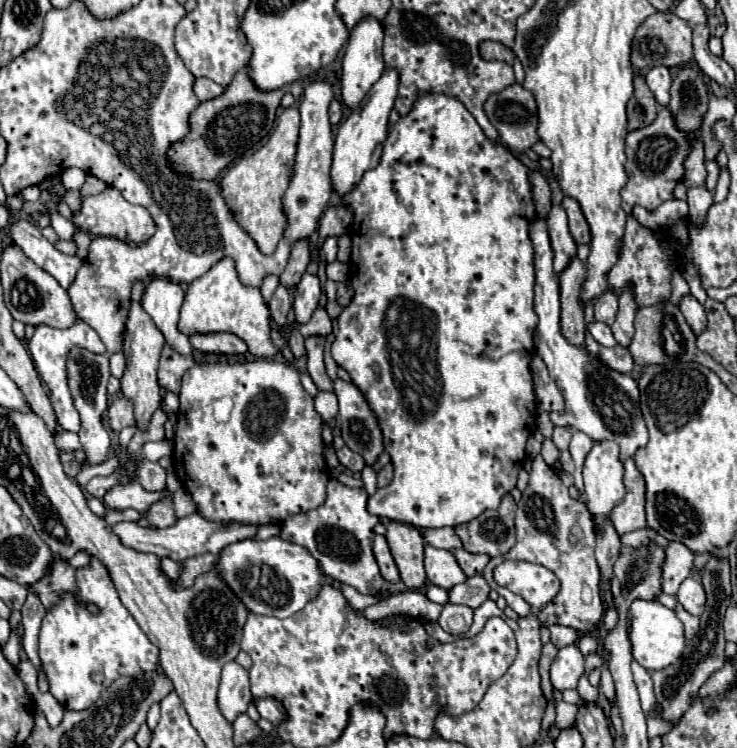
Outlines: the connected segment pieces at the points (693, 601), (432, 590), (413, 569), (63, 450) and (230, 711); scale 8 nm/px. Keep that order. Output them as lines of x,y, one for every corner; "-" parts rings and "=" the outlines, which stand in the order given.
694,577
684,579
684,583
682,583
680,589
678,589
676,599
678,599
678,603
680,603
690,615
696,615
696,617
702,615
704,605
706,605
704,587
702,587
702,583
696,581
=
429,585
426,590
426,596
435,603
446,603
448,601
449,590
=
388,521
386,541
400,569
402,583
408,589
422,589
426,585
426,573
422,565
422,559
424,559
422,533
412,525
406,525
400,521
=
64,431
55,435
54,440
62,463
74,461
74,451
84,451
84,447
80,447
79,436
74,432
=
230,661
222,671
222,681
218,689
220,713
224,715
224,719
228,719
228,723
234,723
238,715
246,713
250,701
252,693
248,673
236,661

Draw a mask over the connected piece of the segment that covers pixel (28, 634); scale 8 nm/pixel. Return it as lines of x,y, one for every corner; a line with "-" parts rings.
30,593
24,607
22,607
22,625
24,625
24,639
22,639
22,647
28,655
28,659
36,665
40,665
38,661
38,631
40,631
40,623
42,617
46,615
46,609
42,607
40,599

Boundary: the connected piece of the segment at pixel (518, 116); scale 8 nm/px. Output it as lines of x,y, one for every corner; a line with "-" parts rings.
520,83
506,87
498,95
490,95
490,99
484,103
484,111
490,123
498,129
500,141
510,149
526,151
540,141
536,135
538,121
534,123
534,95

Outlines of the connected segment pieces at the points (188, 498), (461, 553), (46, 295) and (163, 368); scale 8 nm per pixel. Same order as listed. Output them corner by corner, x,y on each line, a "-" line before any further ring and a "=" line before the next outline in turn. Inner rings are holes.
178,489
172,495
172,503
176,507
176,519
180,519
184,513
192,515
196,511
196,505
192,503
192,495
188,495
188,491
184,491
184,489
=
452,549
452,555
456,555
456,561
460,563
462,571
472,577
472,575
480,575
482,569
486,567
486,563
490,561
488,555
476,555
476,553
468,553
466,549
=
12,245
12,247
4,247
2,251
2,287
4,287
4,303
10,311
10,315
16,321
22,321
24,325
48,325
48,327
70,327
76,319
76,313
72,309
70,297
66,293
66,289
60,287
60,283
56,283
56,279
52,279
52,275
48,275
46,271
40,271
40,267
36,267
36,263
32,263
32,259
28,259
24,255
24,251
20,251
20,247
-
34,285
36,289
36,297
30,301
30,293
26,293
26,287
=
166,343
162,349
160,367
158,367
160,387
164,387
166,391
172,391
172,393
178,393
180,379
182,379
184,371
188,371
188,367
192,367
192,363
196,363
194,355
180,355
178,351
172,351
172,347
168,347
168,343

